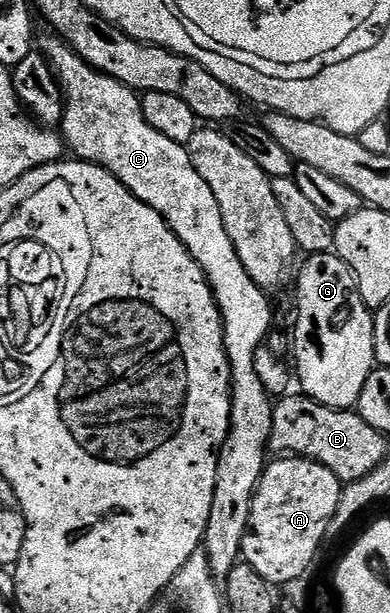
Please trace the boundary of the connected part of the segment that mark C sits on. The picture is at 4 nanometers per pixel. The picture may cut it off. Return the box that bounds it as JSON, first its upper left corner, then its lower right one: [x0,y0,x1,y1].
[41,35,273,579]

